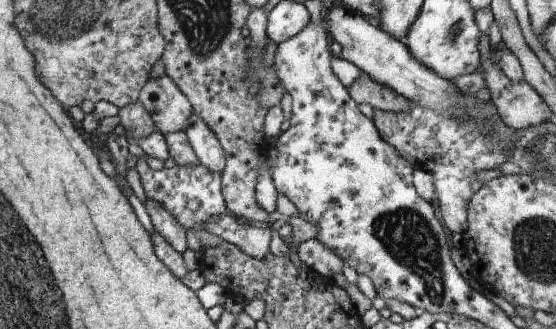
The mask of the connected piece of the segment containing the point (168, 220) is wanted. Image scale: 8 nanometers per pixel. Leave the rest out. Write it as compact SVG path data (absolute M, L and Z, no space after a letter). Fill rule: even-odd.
M147 199L145 208L151 218L155 232L159 233L177 253L181 255L185 253L188 250L187 230L179 225L179 221L161 203Z

